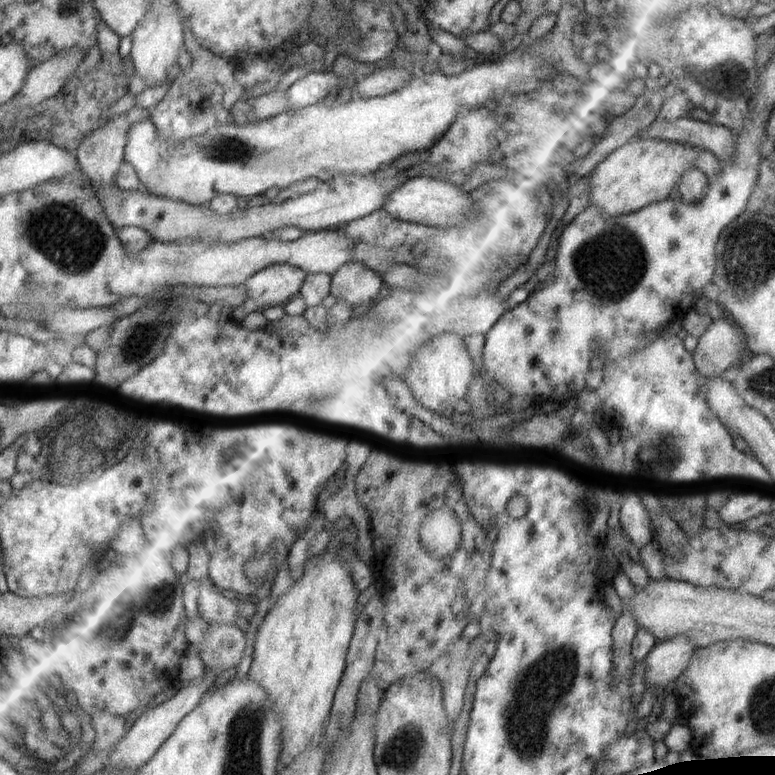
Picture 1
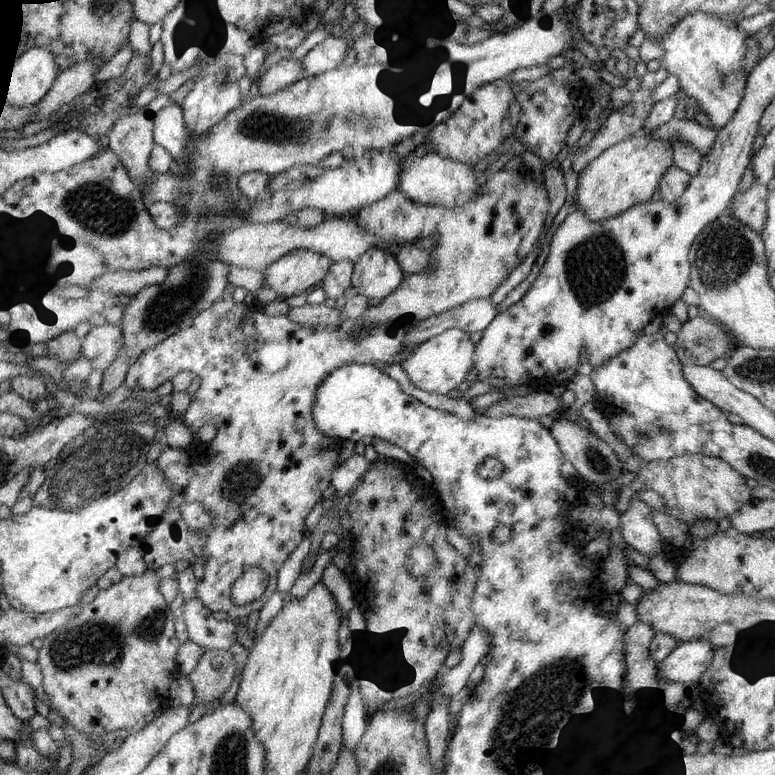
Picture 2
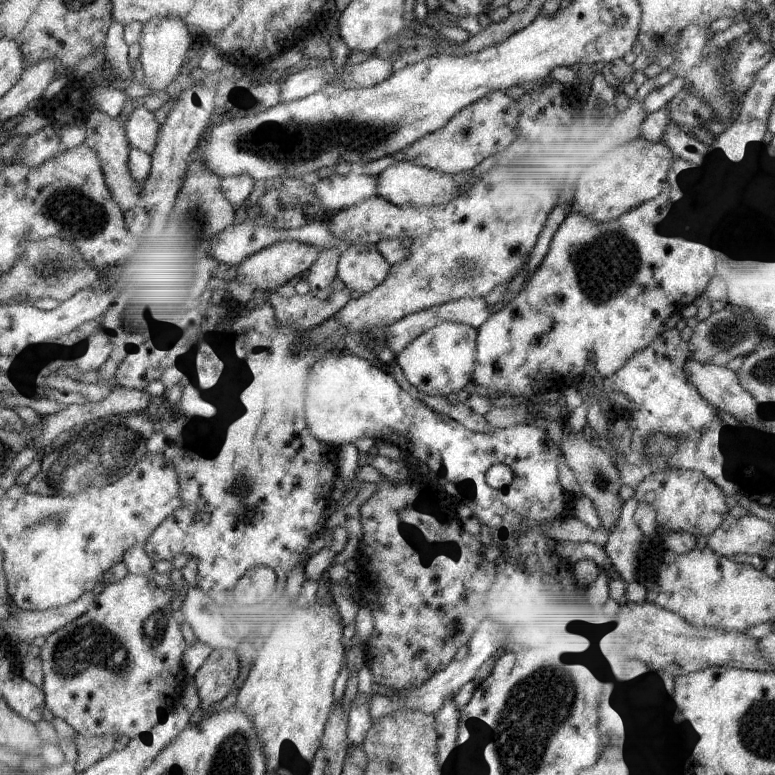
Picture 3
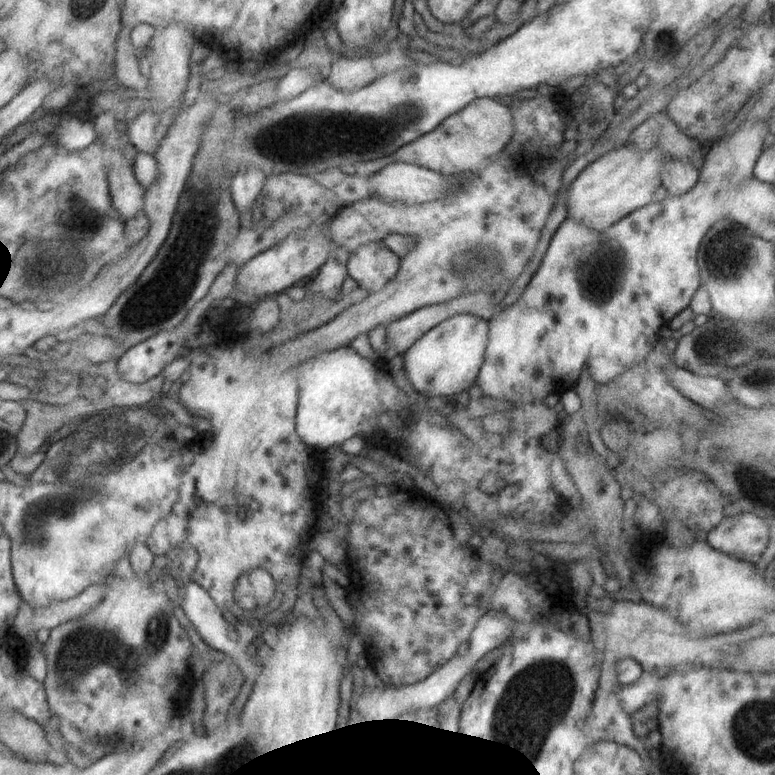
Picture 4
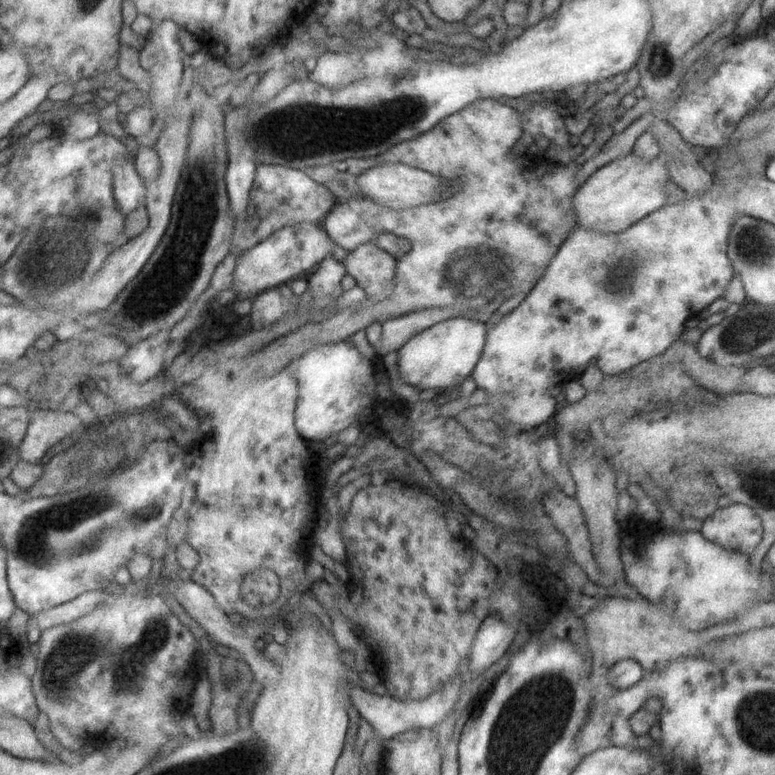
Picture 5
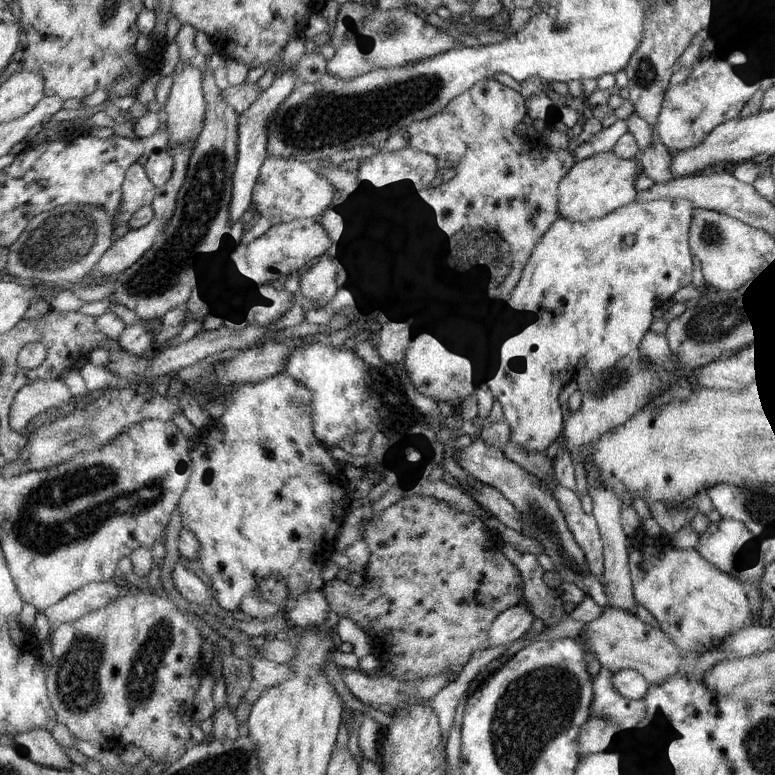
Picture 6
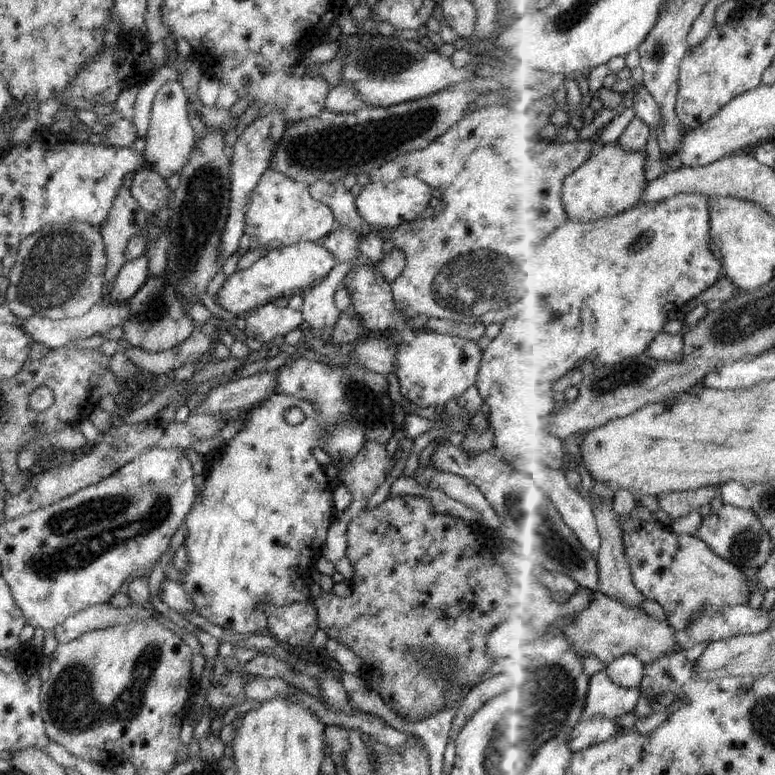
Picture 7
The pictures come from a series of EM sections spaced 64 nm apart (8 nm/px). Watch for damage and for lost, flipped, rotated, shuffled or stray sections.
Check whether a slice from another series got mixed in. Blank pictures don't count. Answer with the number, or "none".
none

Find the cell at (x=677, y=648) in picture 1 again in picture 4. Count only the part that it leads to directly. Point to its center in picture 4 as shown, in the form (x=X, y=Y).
(x=647, y=688)

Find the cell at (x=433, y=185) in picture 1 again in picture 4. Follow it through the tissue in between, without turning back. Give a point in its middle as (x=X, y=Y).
(x=402, y=184)

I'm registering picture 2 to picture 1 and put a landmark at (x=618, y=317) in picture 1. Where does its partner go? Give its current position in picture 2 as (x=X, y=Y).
(x=603, y=315)

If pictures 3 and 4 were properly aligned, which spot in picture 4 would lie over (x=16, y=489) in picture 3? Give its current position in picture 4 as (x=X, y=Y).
(x=22, y=477)

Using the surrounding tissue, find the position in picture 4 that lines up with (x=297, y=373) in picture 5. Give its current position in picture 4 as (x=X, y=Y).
(x=296, y=380)

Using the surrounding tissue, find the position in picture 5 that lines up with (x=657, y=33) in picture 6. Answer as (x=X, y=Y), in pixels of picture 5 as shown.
(x=672, y=24)

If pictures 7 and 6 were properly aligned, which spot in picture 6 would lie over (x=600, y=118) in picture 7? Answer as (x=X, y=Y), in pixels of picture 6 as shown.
(x=591, y=129)

